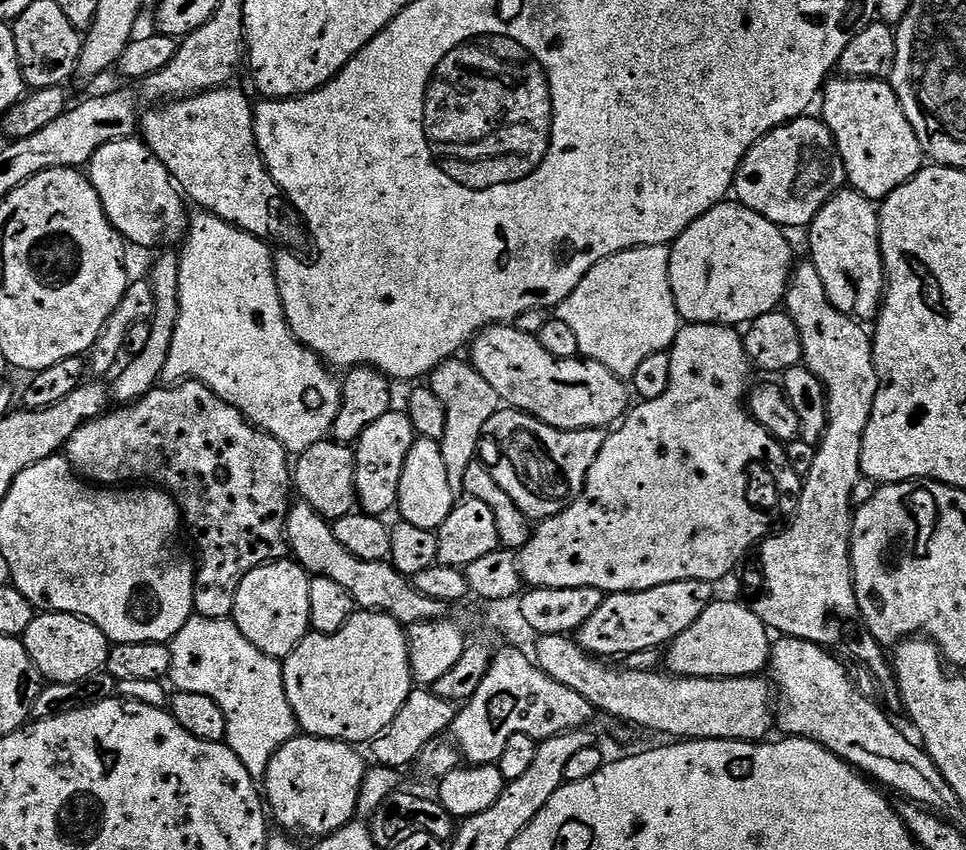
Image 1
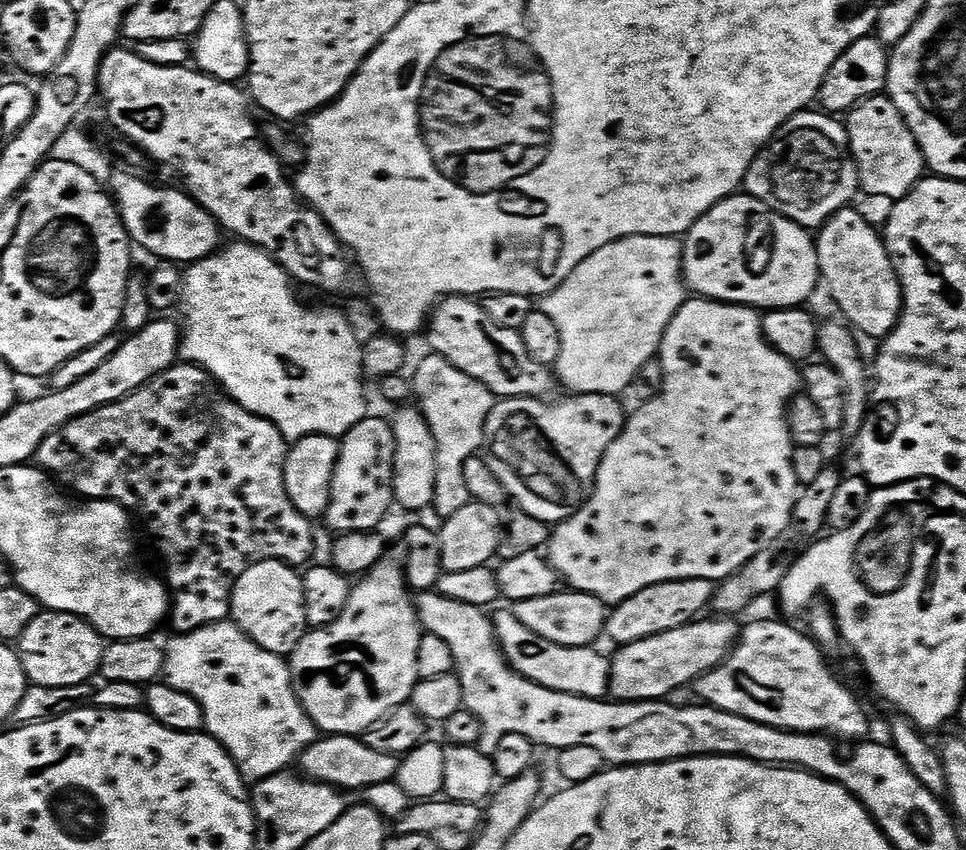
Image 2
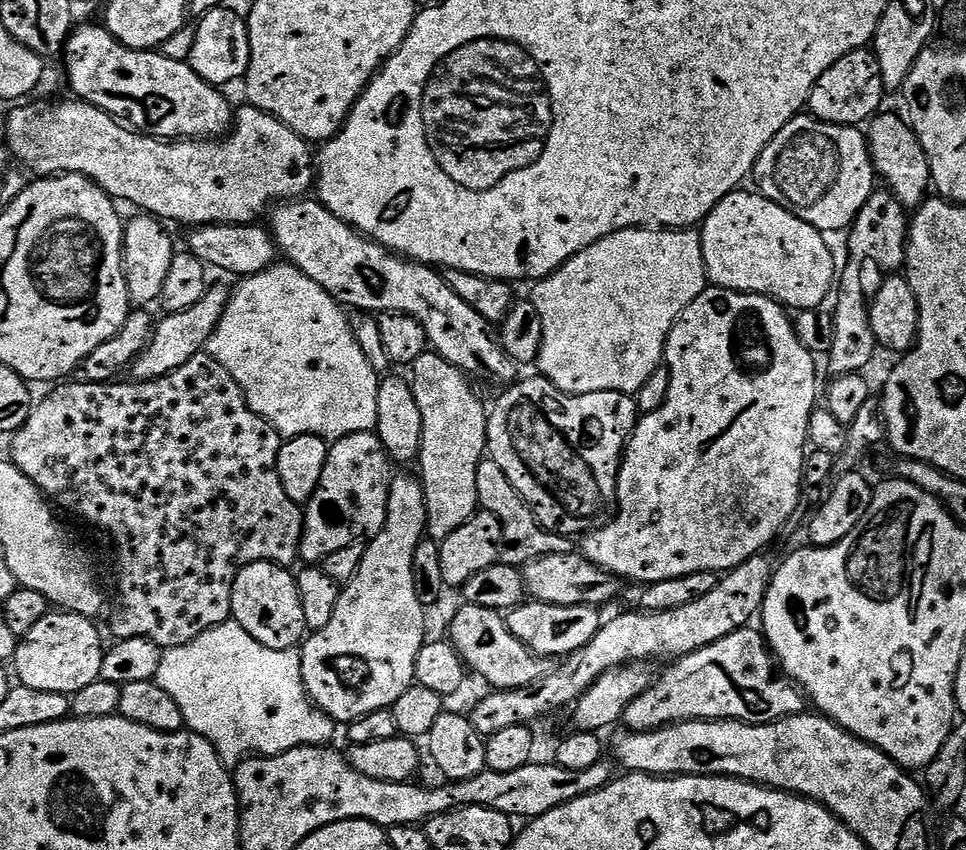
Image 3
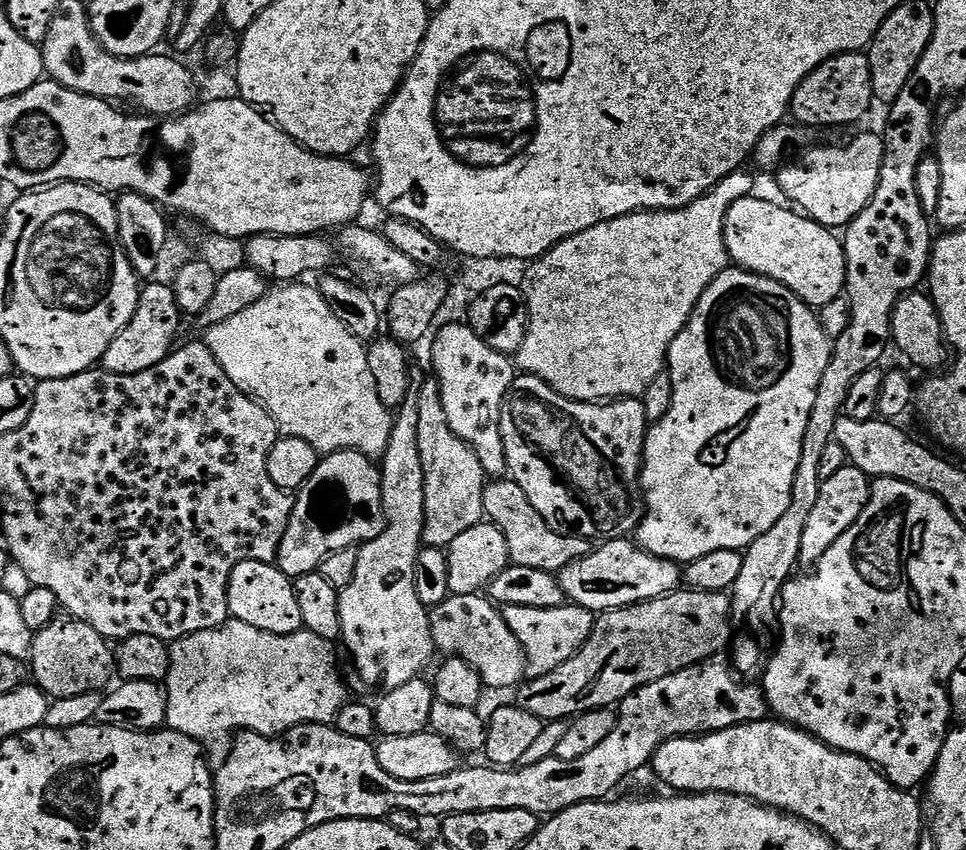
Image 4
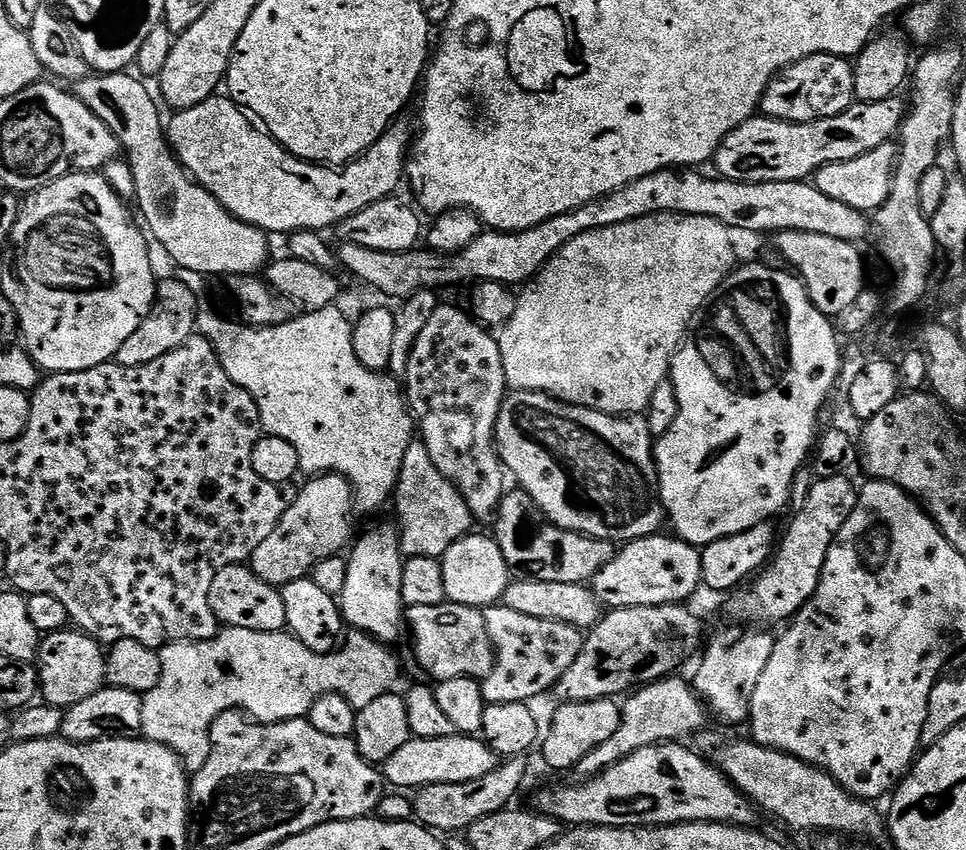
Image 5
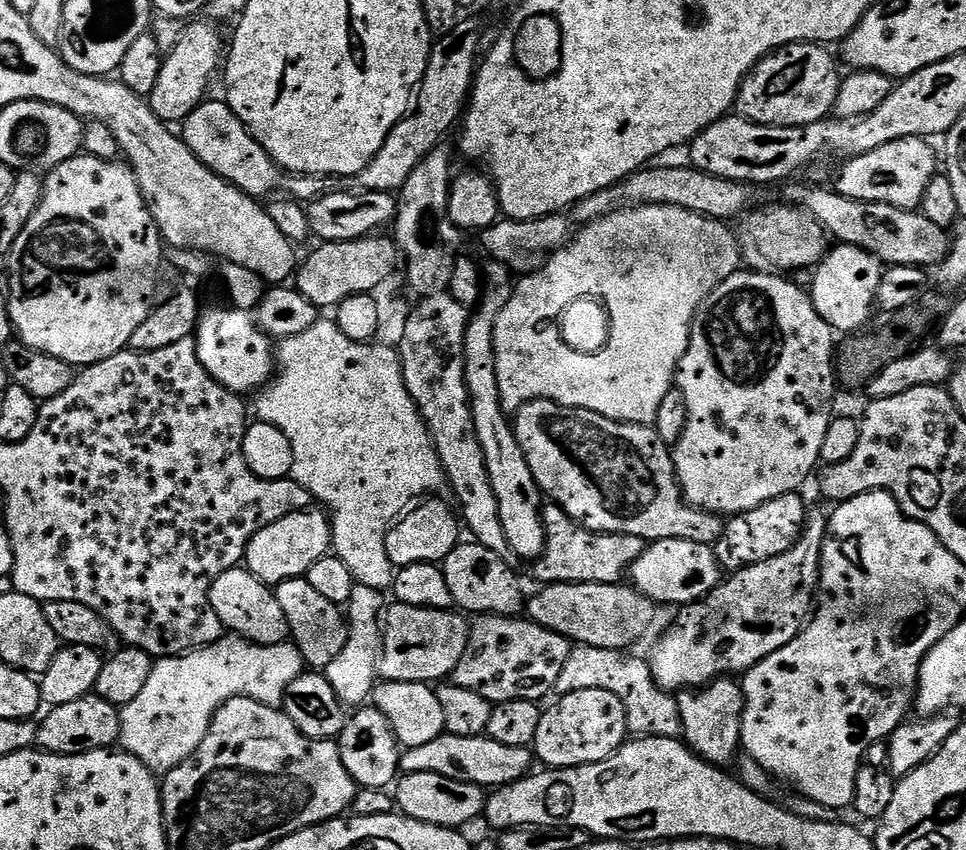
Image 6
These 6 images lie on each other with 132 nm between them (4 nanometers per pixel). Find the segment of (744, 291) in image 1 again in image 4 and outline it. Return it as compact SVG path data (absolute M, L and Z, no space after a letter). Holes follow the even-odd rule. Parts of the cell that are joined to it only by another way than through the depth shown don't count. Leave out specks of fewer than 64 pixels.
M743 196L726 210L724 246L729 261L745 272L756 272L786 286L813 310L841 299L846 292L846 258L841 237L783 203L771 204L758 197Z

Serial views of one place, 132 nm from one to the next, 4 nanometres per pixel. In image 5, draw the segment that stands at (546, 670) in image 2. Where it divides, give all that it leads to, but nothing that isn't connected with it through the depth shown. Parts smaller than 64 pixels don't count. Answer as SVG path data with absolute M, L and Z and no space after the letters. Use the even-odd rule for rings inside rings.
M445 602L438 606L414 606L406 612L406 628L412 631L412 644L416 647L416 660L420 668L428 676L433 676L433 681L449 680L470 676L473 680L484 681L494 670L496 651L492 639L486 628L486 618L483 611L470 606L462 606Z

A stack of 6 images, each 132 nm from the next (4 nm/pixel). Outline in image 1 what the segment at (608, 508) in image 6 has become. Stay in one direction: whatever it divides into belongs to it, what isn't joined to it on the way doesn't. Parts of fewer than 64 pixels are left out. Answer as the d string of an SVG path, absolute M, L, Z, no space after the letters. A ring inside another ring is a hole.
M504 406L494 414L494 418L490 418L490 422L486 422L486 426L482 426L478 460L487 468L494 482L498 482L498 486L514 498L514 506L518 506L518 510L522 510L529 520L539 522L566 510L582 495L590 466L594 466L605 439L603 428L579 428L573 432L558 430L554 426L546 426L546 422L530 414Z

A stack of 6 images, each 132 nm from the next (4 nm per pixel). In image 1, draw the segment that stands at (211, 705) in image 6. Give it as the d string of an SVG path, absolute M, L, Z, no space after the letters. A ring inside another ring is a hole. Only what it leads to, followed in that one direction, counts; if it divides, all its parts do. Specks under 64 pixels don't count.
M193 615L170 641L170 647L172 653L168 676L172 680L171 687L177 692L206 694L206 698L214 698L214 702L222 706L222 714L226 714L228 749L240 759L242 766L246 766L253 778L263 778L276 751L298 735L296 715L286 698L281 661L258 650L258 646L250 643L231 619L211 620L205 616Z

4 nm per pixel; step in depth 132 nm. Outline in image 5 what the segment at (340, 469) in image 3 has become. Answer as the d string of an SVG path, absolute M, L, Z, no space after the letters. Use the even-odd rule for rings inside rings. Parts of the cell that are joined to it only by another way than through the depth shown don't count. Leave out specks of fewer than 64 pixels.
M320 474L309 480L312 481L297 494L296 501L289 503L278 526L274 526L274 534L258 546L251 558L252 571L267 584L283 586L305 579L322 558L343 553L353 539L352 515L358 508L351 484L345 476L335 474Z

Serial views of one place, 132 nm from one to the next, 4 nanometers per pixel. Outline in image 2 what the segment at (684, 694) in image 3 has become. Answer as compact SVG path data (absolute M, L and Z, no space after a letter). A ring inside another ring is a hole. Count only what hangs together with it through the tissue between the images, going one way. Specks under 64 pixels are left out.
M783 619L760 620L757 624L744 624L740 639L732 653L717 668L701 676L694 685L694 691L701 696L709 708L717 708L730 714L738 714L750 722L762 722L771 728L787 732L819 732L837 741L860 742L868 732L868 716L860 700L832 673L824 661L821 645L812 639L807 631L791 628Z

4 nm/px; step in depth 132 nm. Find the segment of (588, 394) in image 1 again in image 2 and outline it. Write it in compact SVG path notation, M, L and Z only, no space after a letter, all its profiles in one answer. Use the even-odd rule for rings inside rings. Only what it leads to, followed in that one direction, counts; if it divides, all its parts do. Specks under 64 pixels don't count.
M447 296L440 301L426 325L426 337L433 353L450 362L450 366L458 366L462 374L470 374L482 386L486 386L496 398L513 396L535 396L544 398L554 382L552 368L542 366L542 362L534 362L530 358L530 350L526 350L526 342L522 342L519 332L506 330L506 326L498 326L490 322L483 303L466 296Z

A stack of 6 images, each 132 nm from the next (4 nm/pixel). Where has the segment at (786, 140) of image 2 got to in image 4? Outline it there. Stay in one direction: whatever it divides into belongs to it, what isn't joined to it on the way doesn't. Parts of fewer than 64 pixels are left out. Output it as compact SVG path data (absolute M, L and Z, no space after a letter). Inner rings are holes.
M864 132L845 144L824 144L821 148L812 148L802 153L793 164L785 163L775 173L776 184L785 196L783 199L809 220L818 222L823 228L843 230L855 216L862 214L870 202L878 186L883 157L883 135Z

